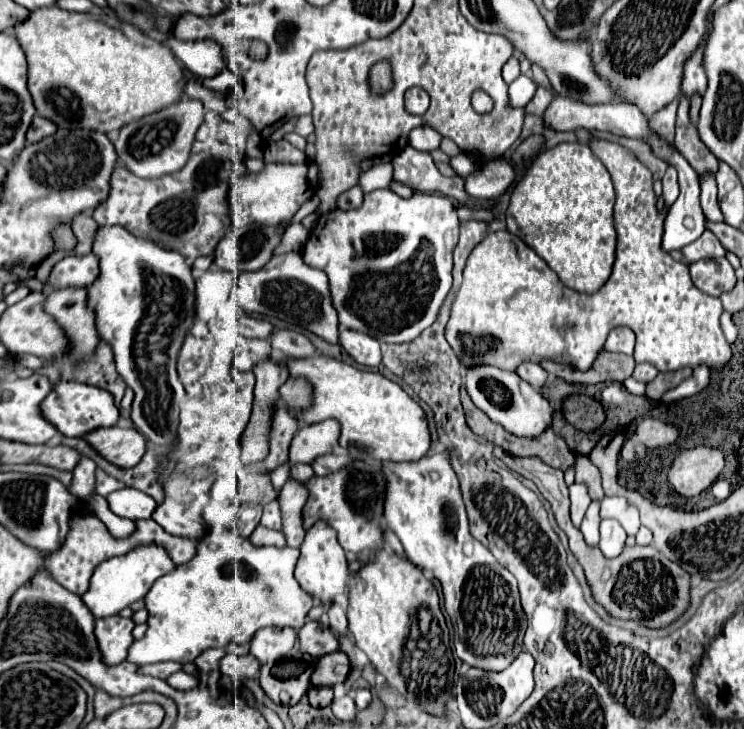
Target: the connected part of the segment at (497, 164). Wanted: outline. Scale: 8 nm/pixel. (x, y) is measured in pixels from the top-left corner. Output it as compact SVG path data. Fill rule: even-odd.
M497 157L487 161L483 167L479 167L473 175L465 179L465 191L471 197L497 199L511 187L513 181L515 181L513 167L503 157Z

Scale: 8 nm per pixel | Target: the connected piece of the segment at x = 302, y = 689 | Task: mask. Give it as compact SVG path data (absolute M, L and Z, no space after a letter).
M283 657L261 667L259 683L275 703L295 705L307 695L313 671L315 663L311 659Z

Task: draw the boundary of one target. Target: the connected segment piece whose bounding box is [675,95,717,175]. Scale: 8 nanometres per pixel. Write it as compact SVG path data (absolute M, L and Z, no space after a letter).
M679 95L677 109L677 135L675 135L677 151L691 163L691 167L701 175L703 171L717 171L717 159L707 151L705 143L699 139L697 127L691 125L689 119L689 99Z

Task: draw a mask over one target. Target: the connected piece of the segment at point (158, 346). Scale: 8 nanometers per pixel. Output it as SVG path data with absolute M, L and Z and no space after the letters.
M99 227L93 241L93 253L99 255L99 277L91 285L89 303L95 309L99 335L113 349L119 375L135 391L131 411L135 427L157 447L157 455L165 457L175 445L179 407L181 401L187 399L185 387L177 375L177 357L183 347L183 339L197 319L195 279L191 273L191 265L181 253L157 247L151 241L131 235L123 227Z

